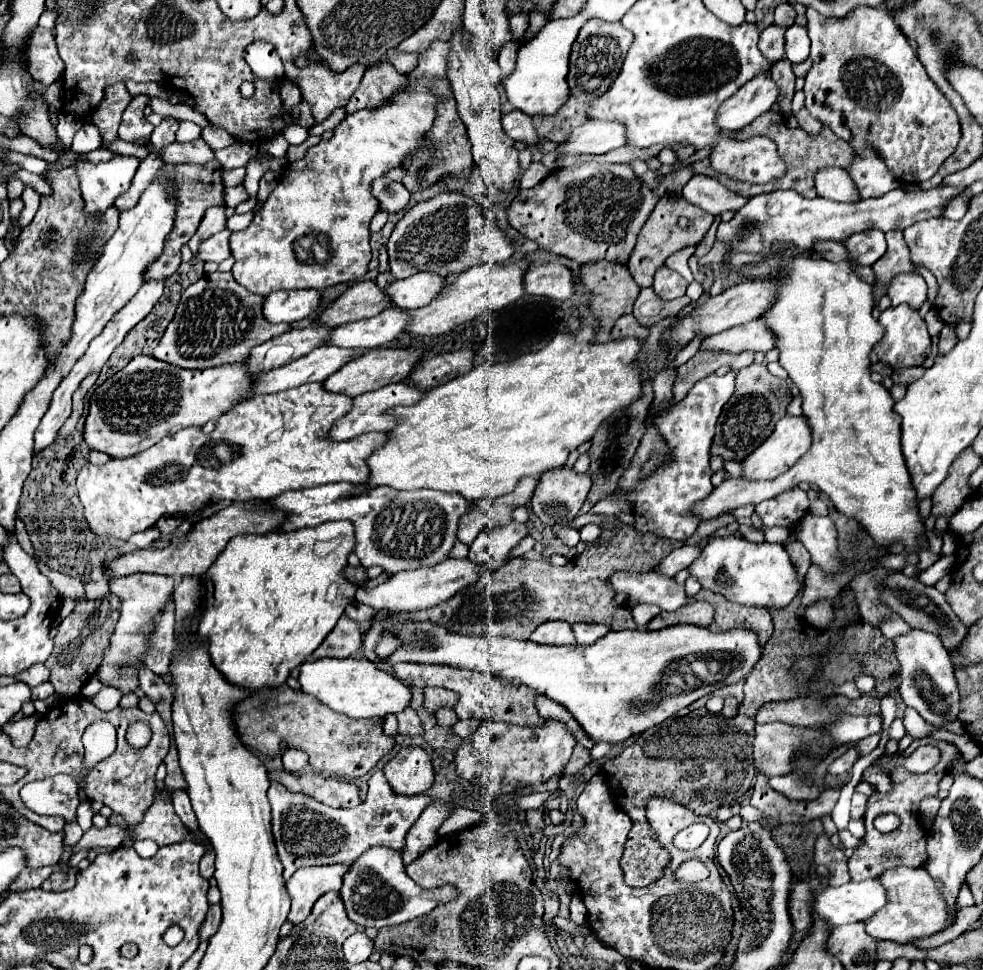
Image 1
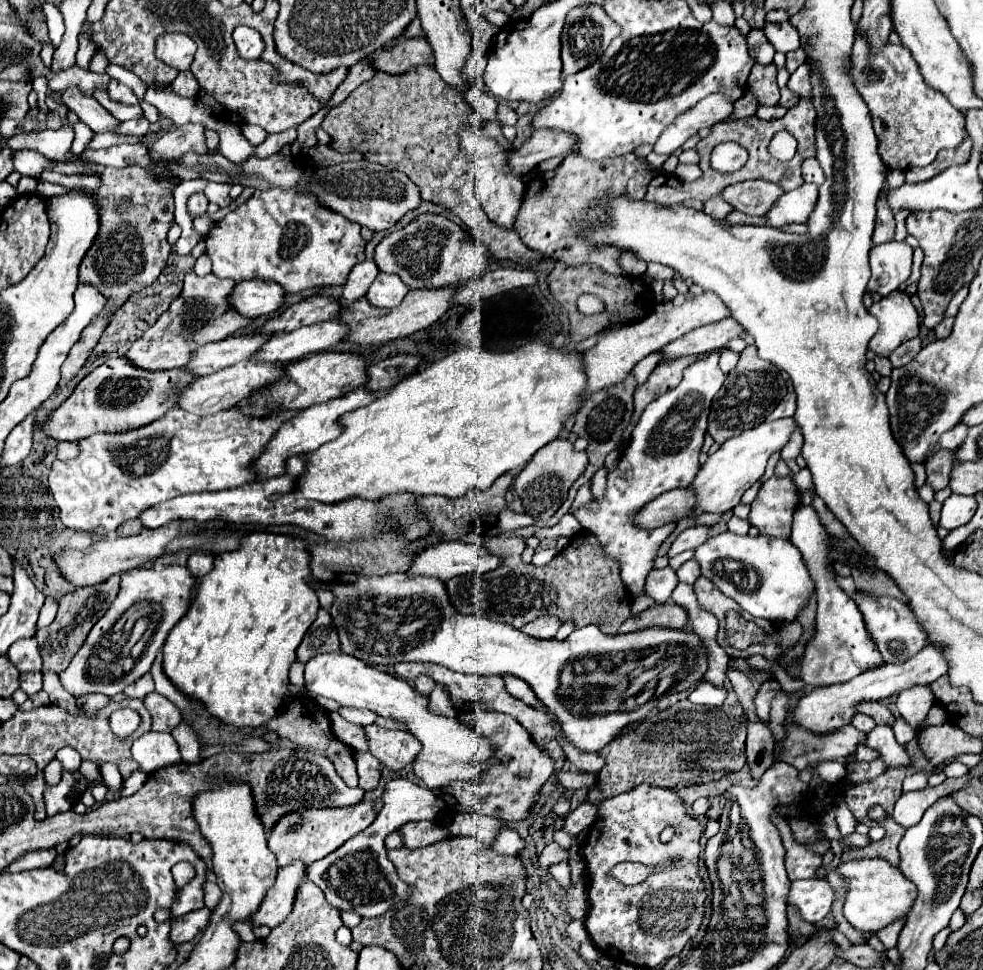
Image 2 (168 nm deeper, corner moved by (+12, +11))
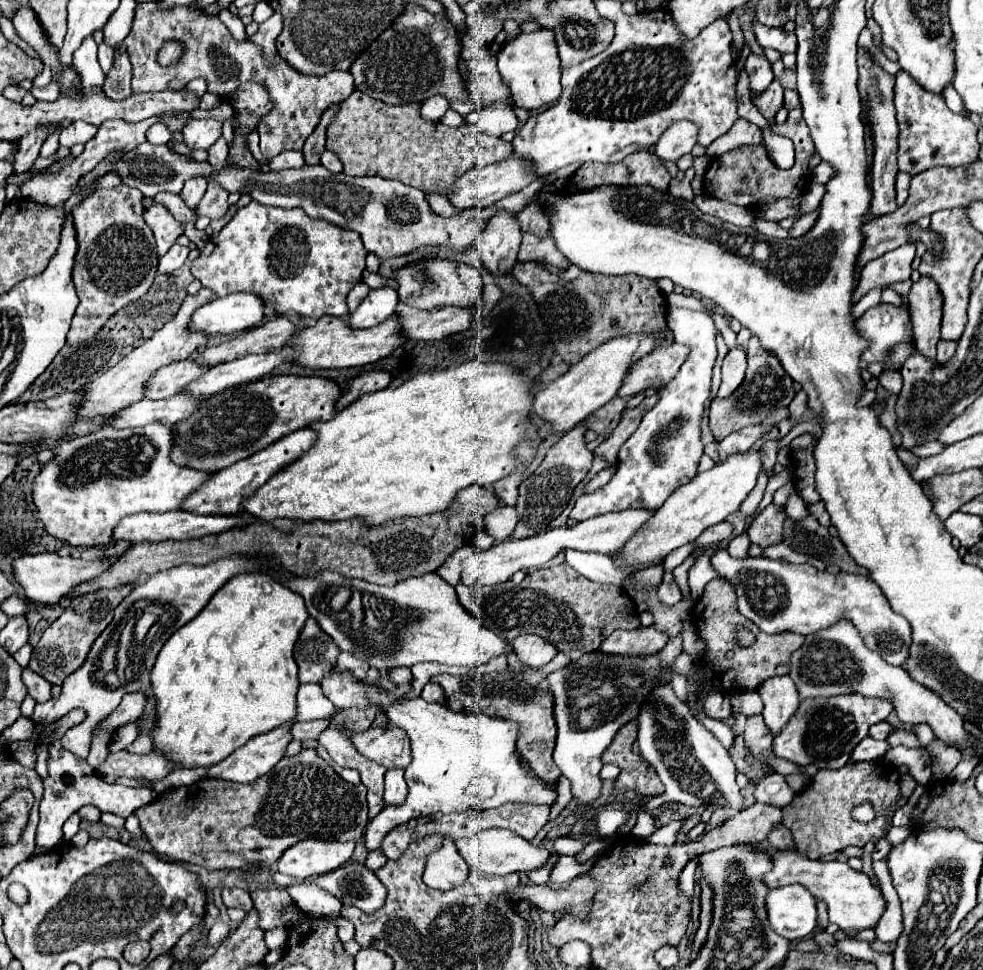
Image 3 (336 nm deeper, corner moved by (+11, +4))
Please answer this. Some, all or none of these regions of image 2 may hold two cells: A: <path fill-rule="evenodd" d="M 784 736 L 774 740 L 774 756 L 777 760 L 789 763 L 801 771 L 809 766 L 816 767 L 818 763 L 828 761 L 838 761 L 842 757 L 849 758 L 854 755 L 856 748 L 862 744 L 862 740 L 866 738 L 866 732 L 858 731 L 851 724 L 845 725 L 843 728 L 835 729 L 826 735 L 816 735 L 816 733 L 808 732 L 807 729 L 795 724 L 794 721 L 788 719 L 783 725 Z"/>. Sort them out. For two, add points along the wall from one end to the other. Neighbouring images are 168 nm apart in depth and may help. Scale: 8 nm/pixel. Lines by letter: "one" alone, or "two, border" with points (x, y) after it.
A: one

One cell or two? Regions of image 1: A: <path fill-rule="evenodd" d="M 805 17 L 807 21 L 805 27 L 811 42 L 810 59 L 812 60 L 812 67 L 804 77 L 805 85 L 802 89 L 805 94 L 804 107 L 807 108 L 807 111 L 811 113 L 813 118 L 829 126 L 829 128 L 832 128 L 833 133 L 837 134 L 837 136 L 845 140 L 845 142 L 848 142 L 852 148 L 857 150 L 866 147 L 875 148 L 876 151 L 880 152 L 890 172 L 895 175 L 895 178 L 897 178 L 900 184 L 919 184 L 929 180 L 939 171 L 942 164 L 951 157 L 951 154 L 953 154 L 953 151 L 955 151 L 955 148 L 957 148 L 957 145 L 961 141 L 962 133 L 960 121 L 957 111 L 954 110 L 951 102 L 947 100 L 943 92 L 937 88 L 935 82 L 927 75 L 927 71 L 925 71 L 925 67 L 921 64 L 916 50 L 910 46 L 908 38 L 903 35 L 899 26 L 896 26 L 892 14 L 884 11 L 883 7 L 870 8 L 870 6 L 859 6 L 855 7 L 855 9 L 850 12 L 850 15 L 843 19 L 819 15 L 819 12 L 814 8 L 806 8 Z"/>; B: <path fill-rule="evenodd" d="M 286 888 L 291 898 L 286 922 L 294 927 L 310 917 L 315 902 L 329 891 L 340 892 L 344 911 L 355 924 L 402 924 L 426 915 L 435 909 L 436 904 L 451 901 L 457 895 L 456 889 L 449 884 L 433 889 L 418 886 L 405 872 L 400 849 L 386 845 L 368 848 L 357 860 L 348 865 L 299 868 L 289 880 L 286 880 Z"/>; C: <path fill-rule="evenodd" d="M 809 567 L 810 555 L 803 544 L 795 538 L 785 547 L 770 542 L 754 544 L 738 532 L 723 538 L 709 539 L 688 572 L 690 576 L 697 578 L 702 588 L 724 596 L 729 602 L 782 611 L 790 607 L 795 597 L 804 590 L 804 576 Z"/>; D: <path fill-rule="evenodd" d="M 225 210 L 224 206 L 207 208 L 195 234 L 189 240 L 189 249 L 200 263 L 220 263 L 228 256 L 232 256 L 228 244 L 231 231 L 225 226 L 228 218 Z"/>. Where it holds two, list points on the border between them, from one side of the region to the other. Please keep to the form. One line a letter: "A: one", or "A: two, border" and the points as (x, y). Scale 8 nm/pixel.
A: one
B: two, border (348, 865), (342, 875), (338, 890)
C: two, border (785, 547), (797, 573), (803, 577)
D: two, border (226, 229), (222, 229), (204, 239), (194, 255)

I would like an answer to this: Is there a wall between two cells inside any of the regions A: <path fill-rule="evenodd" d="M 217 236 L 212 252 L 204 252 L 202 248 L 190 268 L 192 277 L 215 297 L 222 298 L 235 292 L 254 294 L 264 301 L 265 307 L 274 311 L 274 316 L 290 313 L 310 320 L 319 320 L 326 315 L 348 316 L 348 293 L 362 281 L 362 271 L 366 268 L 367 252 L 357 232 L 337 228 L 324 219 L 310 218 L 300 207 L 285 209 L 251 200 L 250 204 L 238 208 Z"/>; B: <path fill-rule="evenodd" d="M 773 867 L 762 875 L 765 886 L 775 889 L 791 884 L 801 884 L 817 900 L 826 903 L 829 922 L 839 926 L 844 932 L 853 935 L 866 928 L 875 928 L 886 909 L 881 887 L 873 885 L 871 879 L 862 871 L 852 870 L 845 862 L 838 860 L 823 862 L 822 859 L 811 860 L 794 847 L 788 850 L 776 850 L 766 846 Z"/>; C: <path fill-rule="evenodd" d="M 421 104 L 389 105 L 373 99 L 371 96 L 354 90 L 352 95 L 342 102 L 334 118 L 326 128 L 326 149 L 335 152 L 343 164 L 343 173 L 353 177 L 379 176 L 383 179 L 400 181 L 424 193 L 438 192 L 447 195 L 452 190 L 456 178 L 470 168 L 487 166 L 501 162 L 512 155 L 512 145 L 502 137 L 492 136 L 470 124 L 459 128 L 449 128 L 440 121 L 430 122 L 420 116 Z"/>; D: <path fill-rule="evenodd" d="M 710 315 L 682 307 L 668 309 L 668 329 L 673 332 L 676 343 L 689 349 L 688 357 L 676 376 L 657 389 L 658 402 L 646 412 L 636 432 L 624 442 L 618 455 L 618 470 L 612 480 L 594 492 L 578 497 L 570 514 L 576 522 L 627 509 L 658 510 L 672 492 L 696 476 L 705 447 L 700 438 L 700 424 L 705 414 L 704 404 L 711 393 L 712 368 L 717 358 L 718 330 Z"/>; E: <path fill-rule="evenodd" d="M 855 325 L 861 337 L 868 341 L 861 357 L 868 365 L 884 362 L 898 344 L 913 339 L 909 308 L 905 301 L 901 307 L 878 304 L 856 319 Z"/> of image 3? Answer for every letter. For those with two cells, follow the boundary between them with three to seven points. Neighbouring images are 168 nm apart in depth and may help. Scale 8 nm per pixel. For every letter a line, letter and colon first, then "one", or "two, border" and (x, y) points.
A: one
B: one
C: one
D: one
E: one

